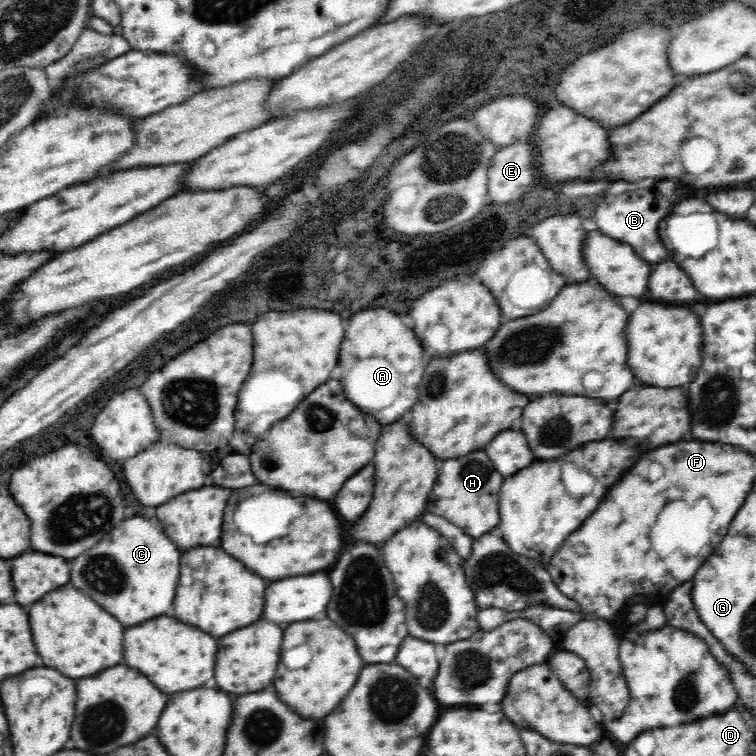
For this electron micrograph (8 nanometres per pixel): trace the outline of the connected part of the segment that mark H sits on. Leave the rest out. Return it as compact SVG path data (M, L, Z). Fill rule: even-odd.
M472 452L460 460L446 460L442 462L438 482L430 492L428 512L444 516L473 539L480 538L498 524L498 492L502 482L504 478L482 452Z

